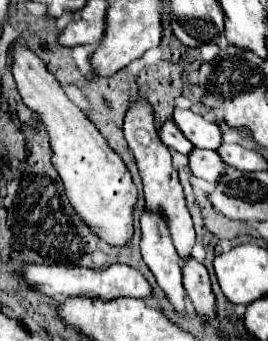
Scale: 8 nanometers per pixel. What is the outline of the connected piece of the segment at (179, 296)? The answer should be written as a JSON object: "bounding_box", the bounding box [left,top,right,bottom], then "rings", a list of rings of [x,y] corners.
{"bounding_box":[140,211,188,319],"rings":[[[144,211],[140,217],[140,229],[142,229],[140,249],[142,249],[144,263],[154,273],[158,287],[164,291],[166,299],[172,303],[176,313],[180,313],[186,319],[188,315],[186,315],[186,301],[184,301],[182,269],[178,265],[178,253],[174,249],[166,223],[162,221],[162,217]]]}

